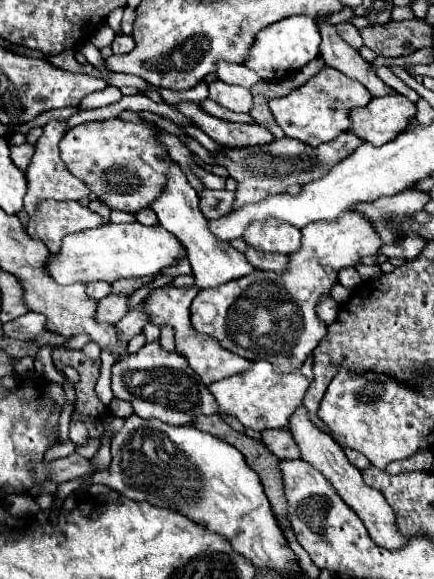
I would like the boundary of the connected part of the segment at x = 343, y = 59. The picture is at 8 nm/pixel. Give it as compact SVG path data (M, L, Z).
M320 24L322 44L320 44L320 58L326 62L326 66L340 70L348 78L358 80L366 86L366 90L372 96L386 96L394 94L390 86L386 86L376 72L372 70L370 62L366 62L354 48L350 48L338 34L332 24Z

